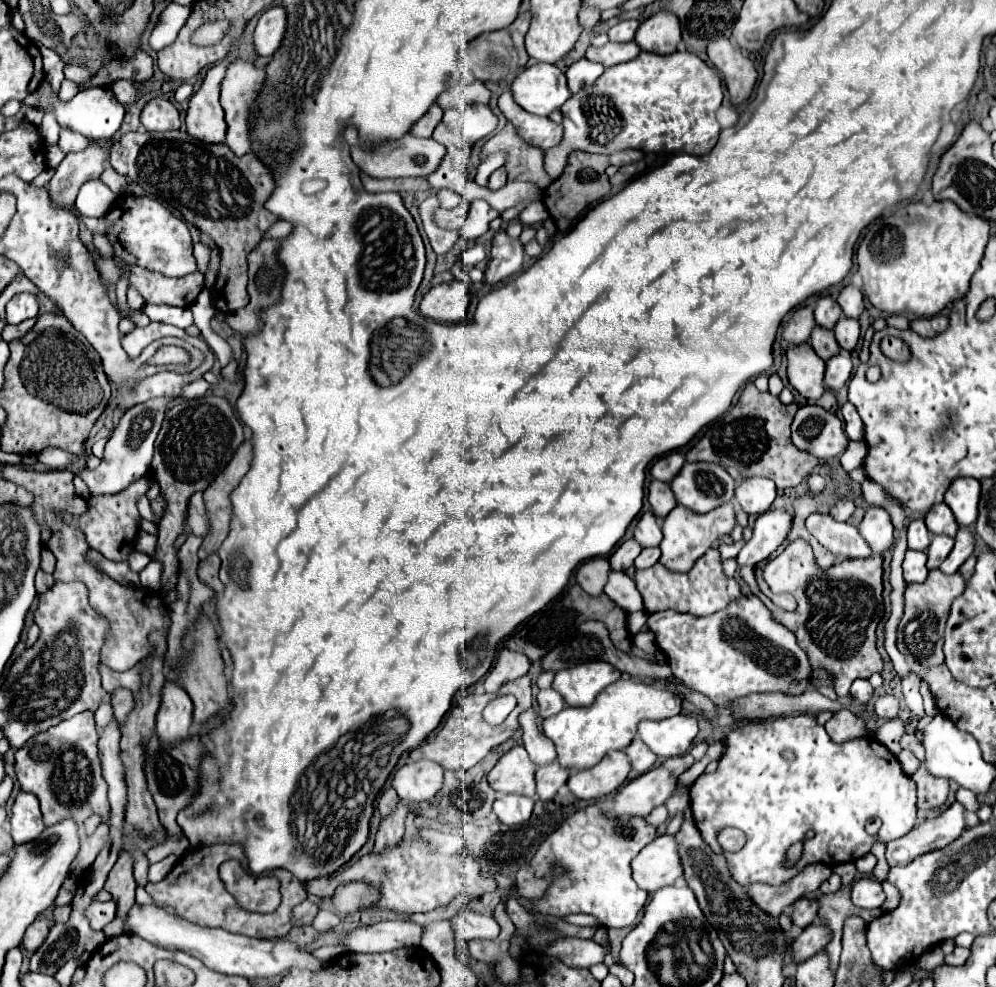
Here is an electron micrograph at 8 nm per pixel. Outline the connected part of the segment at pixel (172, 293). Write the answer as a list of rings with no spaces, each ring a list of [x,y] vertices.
[[[131,266],[129,284],[141,292],[145,302],[187,308],[197,300],[199,292],[205,286],[205,280],[203,280],[201,272],[195,272],[191,276],[183,276],[183,278],[167,278],[159,272]]]

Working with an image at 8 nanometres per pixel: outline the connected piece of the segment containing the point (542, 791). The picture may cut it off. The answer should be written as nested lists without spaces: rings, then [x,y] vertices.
[[[553,760],[551,764],[543,764],[537,768],[537,796],[541,800],[551,800],[557,790],[567,782],[571,770],[561,766],[559,760]]]

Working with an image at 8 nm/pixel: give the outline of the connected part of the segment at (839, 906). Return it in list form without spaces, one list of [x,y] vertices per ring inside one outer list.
[[[843,888],[835,894],[825,894],[819,898],[819,914],[815,924],[825,924],[833,930],[833,938],[827,944],[827,954],[831,958],[831,968],[837,970],[839,964],[839,954],[841,954],[841,928],[847,916],[859,914],[859,908],[853,908],[851,898],[849,898],[849,888]]]

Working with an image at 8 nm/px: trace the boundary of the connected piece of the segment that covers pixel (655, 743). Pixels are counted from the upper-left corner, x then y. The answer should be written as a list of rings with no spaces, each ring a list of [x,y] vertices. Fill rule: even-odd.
[[[685,714],[665,720],[641,720],[637,734],[659,758],[681,756],[697,736],[697,720]]]

